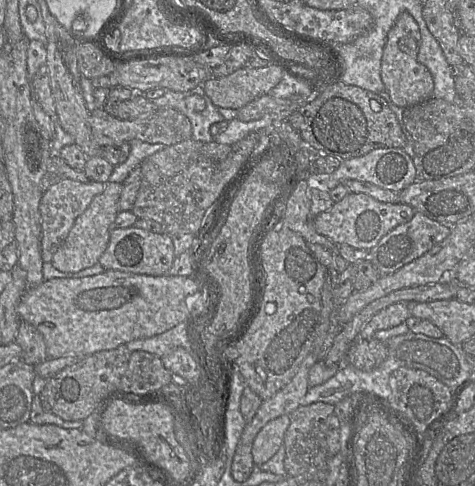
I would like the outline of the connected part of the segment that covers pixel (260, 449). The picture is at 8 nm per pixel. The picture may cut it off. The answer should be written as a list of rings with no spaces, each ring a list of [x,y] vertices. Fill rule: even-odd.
[[[282,415],[269,421],[256,435],[252,445],[255,465],[270,460],[284,444],[284,436],[290,425],[290,416]]]

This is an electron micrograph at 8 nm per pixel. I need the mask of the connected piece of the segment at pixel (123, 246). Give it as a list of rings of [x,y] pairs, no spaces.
[[[137,227],[117,228],[110,233],[108,246],[98,263],[105,270],[119,270],[150,276],[168,275],[175,259],[172,238],[167,233],[154,233]]]

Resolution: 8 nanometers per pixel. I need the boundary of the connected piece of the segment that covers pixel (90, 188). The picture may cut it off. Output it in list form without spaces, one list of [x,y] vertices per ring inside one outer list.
[[[64,179],[50,186],[41,198],[39,210],[41,215],[41,256],[46,263],[51,263],[53,255],[67,238],[77,217],[89,206],[93,198],[101,194],[105,189],[105,183],[89,181],[78,182]]]

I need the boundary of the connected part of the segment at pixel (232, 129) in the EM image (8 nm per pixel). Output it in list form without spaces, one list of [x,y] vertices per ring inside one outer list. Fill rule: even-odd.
[[[218,107],[218,111],[229,123],[223,133],[213,137],[213,141],[217,143],[232,145],[251,132],[256,132],[264,128],[272,129],[273,118],[271,115],[265,115],[254,121],[243,122],[237,118],[238,110]]]

